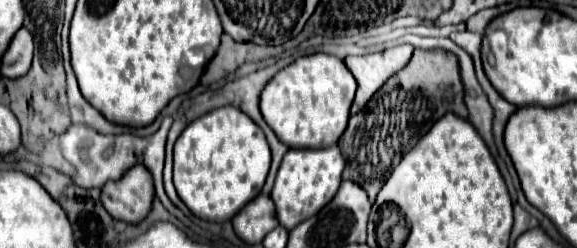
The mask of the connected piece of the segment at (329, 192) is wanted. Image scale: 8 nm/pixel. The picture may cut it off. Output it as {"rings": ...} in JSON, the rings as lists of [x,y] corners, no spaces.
{"rings":[[[338,146],[318,148],[318,150],[314,150],[314,148],[308,148],[308,150],[290,148],[290,152],[286,152],[286,156],[280,164],[280,170],[278,170],[272,194],[270,194],[274,204],[276,204],[280,224],[284,228],[292,230],[302,220],[320,212],[338,192],[344,166],[346,166],[346,162],[344,162],[344,156],[342,156]]]}

